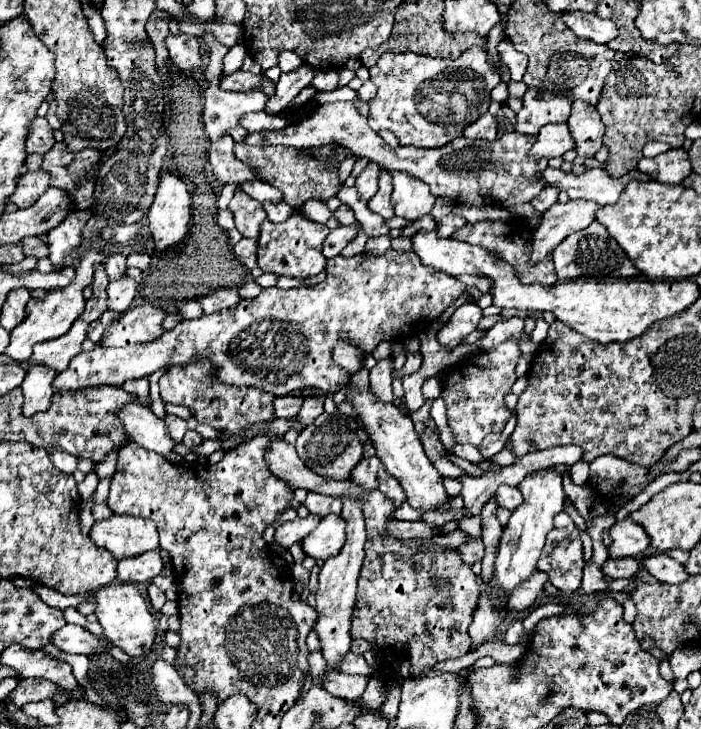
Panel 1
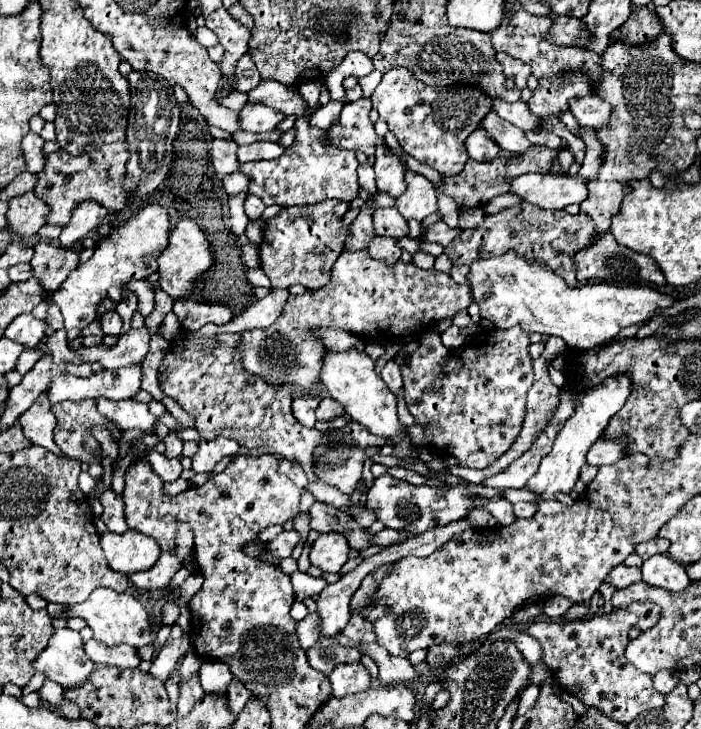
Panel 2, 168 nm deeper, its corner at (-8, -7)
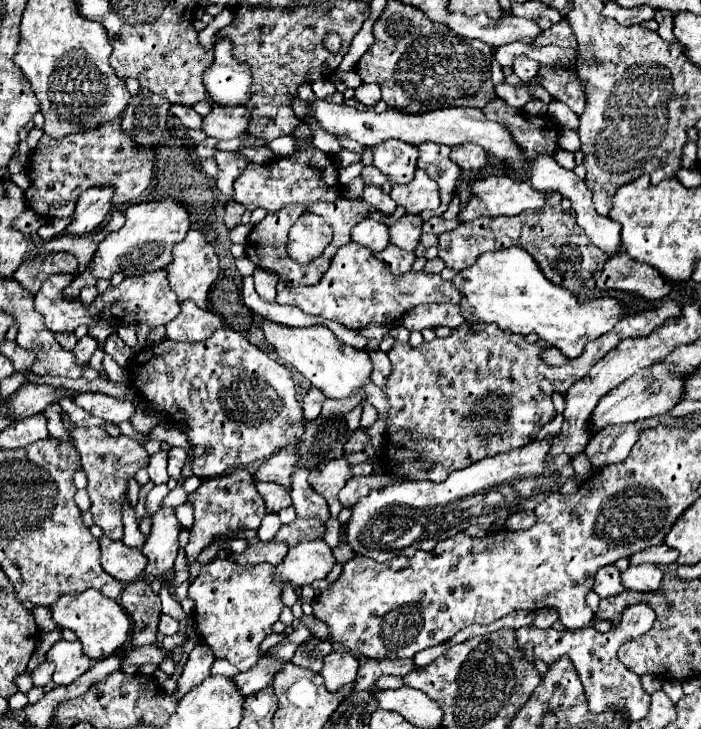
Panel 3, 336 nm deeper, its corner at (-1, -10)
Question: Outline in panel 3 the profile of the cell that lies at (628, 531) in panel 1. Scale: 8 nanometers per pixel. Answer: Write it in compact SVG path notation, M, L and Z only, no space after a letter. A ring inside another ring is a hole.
M660 544L660 546L652 546L652 550L644 550L640 554L634 554L630 558L630 564L642 564L642 562L648 562L648 564L654 564L654 566L670 566L674 564L678 558L676 550L668 548L666 544Z

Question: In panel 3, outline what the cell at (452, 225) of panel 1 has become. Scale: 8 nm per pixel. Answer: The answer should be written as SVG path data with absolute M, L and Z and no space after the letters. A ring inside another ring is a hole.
M404 214L390 226L390 242L402 250L416 250L422 234L422 218L416 214Z

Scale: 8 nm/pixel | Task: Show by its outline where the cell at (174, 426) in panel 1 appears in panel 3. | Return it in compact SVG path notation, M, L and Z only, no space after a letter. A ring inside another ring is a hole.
M164 450L156 452L154 456L150 456L150 464L148 464L148 476L154 484L164 484L168 482L168 472L166 472L166 464L168 464L168 456Z

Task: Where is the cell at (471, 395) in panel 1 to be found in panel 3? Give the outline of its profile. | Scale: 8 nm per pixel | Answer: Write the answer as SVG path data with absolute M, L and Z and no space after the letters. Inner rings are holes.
M666 298L660 306L636 314L628 314L622 318L608 334L588 342L584 354L570 360L564 366L548 366L540 354L548 348L544 342L526 342L520 334L508 334L508 330L500 330L496 324L484 322L462 322L448 338L434 338L432 342L422 342L416 348L410 344L394 342L388 350L388 358L392 360L392 372L388 378L388 386L384 386L384 394L390 400L390 410L386 418L386 432L382 452L378 454L378 462L388 470L388 474L406 478L406 480L442 480L454 470L462 470L472 462L478 462L486 456L496 456L508 452L512 448L522 448L536 438L540 428L554 420L556 408L552 402L552 394L560 392L562 396L568 388L584 378L588 370L604 358L610 350L614 350L626 338L642 338L652 330L664 326L664 322L678 318L682 304Z

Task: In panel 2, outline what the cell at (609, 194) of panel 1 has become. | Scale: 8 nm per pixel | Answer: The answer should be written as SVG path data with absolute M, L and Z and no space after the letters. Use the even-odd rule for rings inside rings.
M525 173L509 179L511 193L521 195L527 203L543 209L565 209L571 203L587 199L587 179L581 175L541 175Z

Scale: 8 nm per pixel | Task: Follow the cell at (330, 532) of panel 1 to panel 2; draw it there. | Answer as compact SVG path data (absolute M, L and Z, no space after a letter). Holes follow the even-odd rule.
M327 533L327 535L319 535L313 541L309 559L311 559L311 565L319 567L321 571L339 573L347 561L347 553L349 553L349 545L345 535Z

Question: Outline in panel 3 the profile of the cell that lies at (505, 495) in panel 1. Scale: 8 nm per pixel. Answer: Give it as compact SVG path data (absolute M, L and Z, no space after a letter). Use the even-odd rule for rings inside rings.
M516 512L506 520L506 528L508 530L528 530L534 526L534 522L536 522L534 512Z

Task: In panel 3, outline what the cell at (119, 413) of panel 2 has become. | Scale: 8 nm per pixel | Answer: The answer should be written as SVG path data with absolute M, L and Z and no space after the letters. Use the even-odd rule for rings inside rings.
M86 392L86 394L78 394L74 398L74 404L80 406L84 412L98 416L102 420L120 424L124 420L130 420L130 416L134 414L134 404L128 400L118 400L112 396L106 396L102 392Z

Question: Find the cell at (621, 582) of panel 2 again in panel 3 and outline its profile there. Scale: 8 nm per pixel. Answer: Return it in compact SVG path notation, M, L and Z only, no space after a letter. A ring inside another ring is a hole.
M602 566L598 572L596 572L596 582L594 582L594 592L600 596L600 598L606 598L606 596L614 596L614 594L620 594L624 590L624 586L620 584L620 572L616 570L616 566Z

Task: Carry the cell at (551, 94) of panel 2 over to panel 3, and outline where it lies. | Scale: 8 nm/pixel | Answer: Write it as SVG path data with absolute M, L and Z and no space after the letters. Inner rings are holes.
M496 84L494 90L496 90L498 98L502 98L504 102L508 102L510 106L516 106L516 108L524 108L524 104L528 100L532 100L532 96L526 92L526 84L518 86L518 88L512 84Z

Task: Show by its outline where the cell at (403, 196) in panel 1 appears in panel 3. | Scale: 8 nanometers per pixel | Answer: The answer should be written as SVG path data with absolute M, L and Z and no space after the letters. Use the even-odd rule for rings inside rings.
M416 170L414 180L410 184L392 184L390 198L398 206L404 206L408 214L420 214L422 210L434 210L440 206L438 186L424 170Z

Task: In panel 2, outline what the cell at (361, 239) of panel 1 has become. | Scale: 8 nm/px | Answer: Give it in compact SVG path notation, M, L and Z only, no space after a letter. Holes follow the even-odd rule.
M375 237L367 247L373 259L387 259L387 263L395 263L401 257L401 249L397 247L397 239Z

